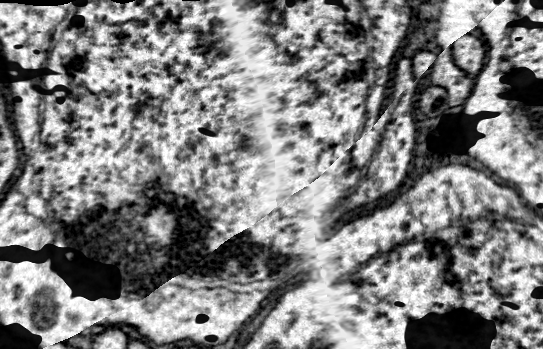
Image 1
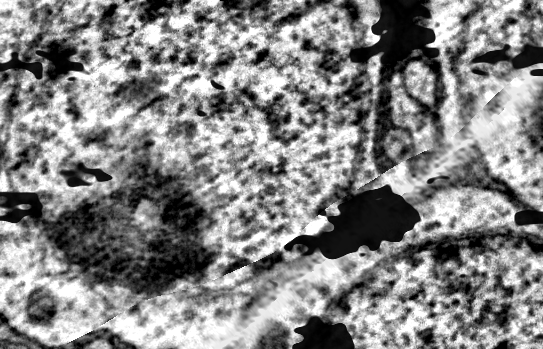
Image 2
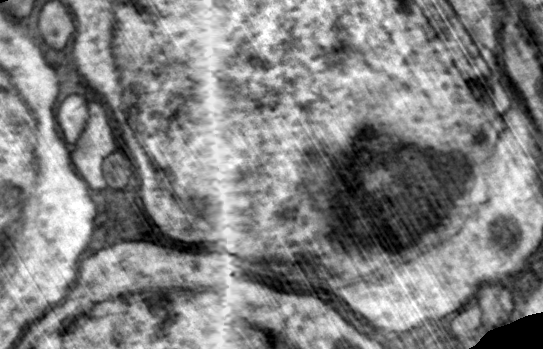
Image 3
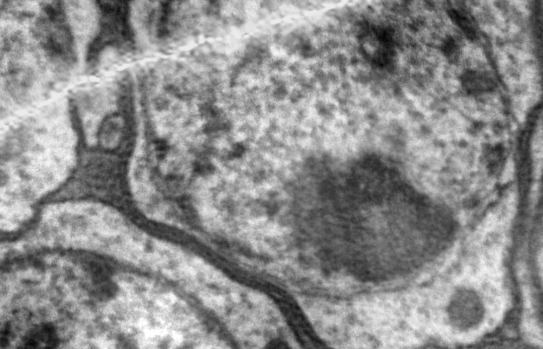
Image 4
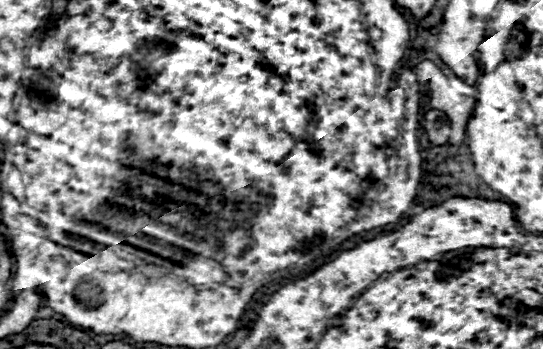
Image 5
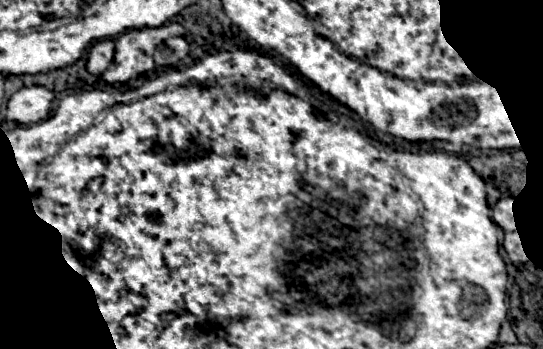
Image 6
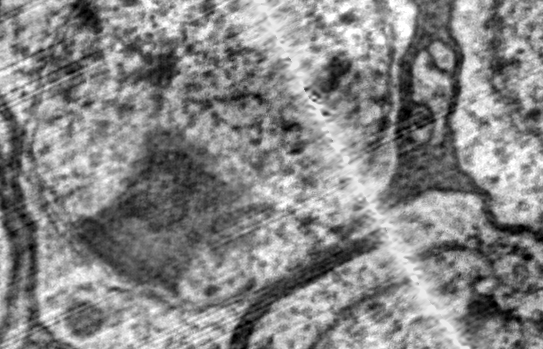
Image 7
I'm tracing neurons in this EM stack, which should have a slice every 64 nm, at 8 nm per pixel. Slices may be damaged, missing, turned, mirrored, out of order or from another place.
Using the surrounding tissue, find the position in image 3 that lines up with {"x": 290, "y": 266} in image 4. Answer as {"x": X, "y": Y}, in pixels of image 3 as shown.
{"x": 327, "y": 262}

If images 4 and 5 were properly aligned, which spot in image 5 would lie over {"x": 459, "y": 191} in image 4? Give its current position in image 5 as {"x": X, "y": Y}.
{"x": 62, "y": 202}

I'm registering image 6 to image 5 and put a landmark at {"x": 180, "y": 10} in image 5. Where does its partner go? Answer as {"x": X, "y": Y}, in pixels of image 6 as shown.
{"x": 147, "y": 317}

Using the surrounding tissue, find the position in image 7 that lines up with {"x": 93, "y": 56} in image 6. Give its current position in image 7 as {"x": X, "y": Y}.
{"x": 446, "y": 50}

